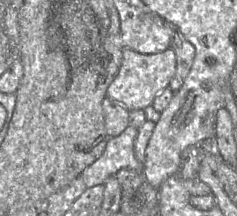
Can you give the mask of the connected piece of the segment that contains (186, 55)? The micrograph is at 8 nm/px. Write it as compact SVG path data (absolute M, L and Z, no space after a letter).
M166 23L166 27L171 36L171 48L176 56L176 70L169 86L175 92L182 86L192 67L195 48L174 24Z

